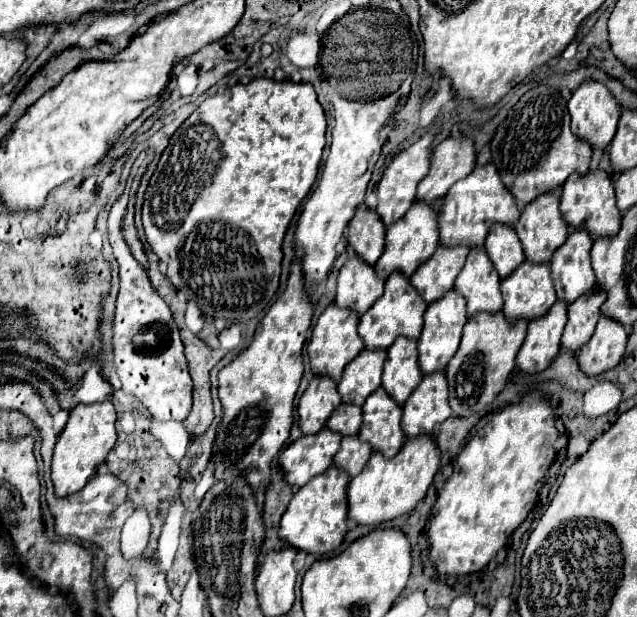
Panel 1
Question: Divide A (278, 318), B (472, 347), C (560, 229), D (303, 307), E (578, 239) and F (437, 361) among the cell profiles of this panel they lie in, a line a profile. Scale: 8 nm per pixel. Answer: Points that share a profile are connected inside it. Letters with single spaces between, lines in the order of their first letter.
A D
B
C
E
F

